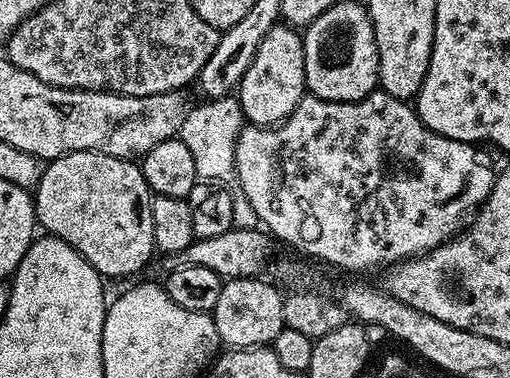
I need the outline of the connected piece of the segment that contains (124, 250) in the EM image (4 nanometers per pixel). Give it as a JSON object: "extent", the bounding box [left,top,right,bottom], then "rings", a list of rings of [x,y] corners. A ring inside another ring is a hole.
{"extent":[32,151,155,278],"rings":[[[76,151],[69,153],[63,157],[53,158],[45,166],[43,177],[40,179],[37,188],[32,193],[34,199],[34,216],[37,224],[42,225],[47,234],[51,237],[59,237],[64,239],[64,243],[68,243],[76,251],[80,251],[80,255],[84,255],[84,259],[88,259],[88,263],[92,263],[92,267],[96,272],[101,273],[103,278],[110,277],[130,277],[133,273],[138,273],[150,261],[150,256],[155,256],[154,236],[152,235],[152,194],[148,183],[144,179],[141,168],[133,160],[124,157],[113,157],[112,155],[104,155],[103,153],[93,153],[92,151]]]}

